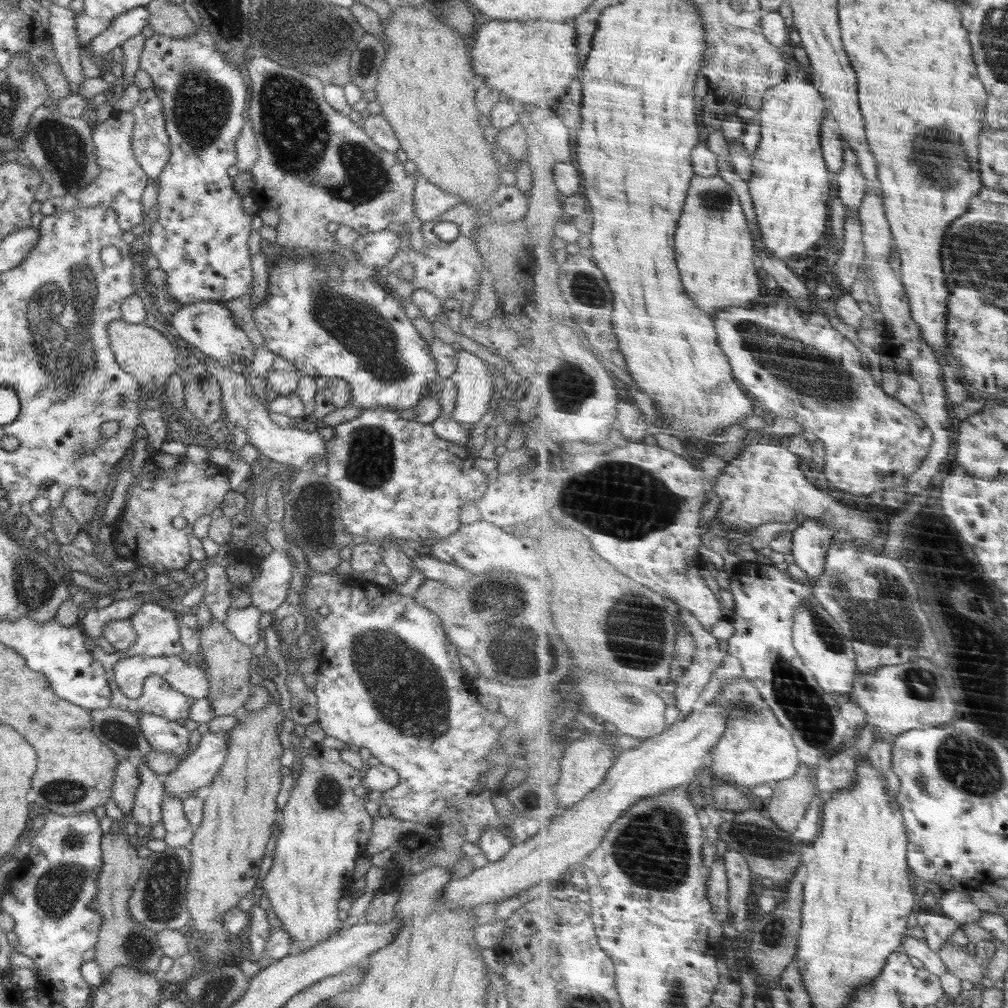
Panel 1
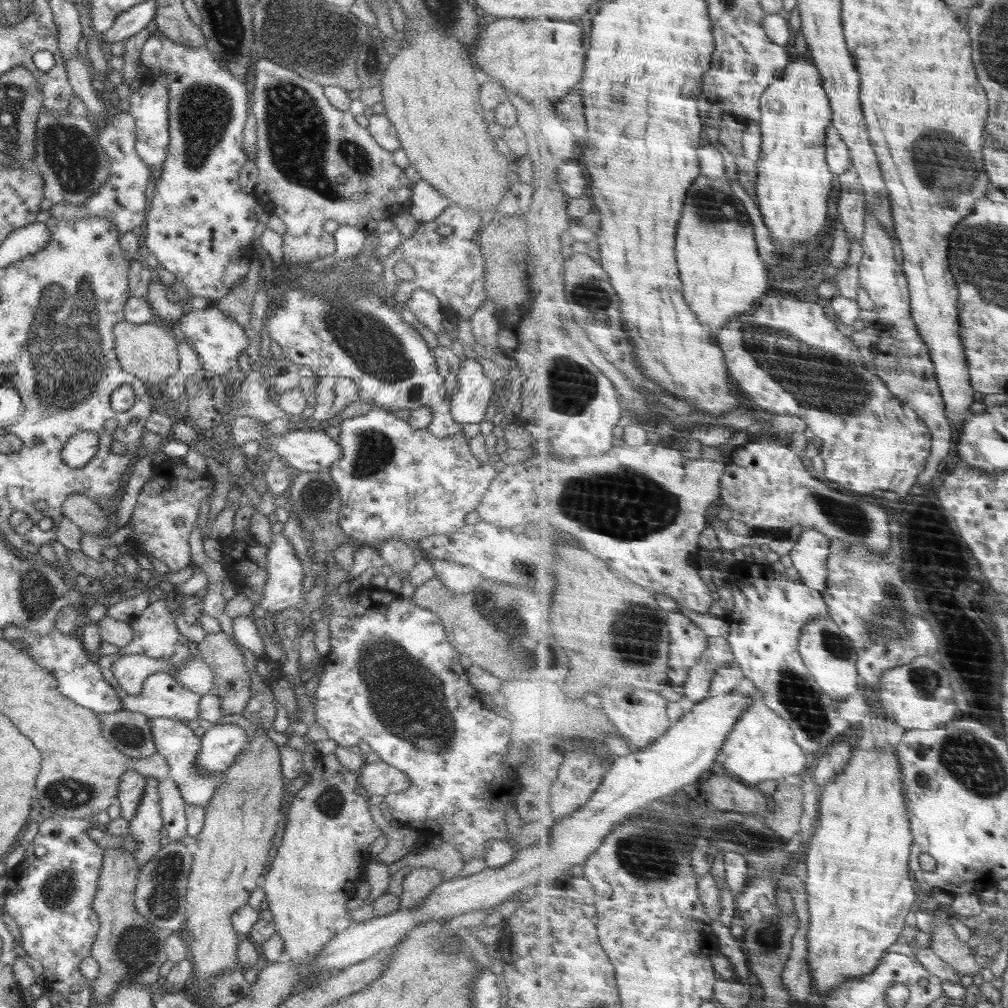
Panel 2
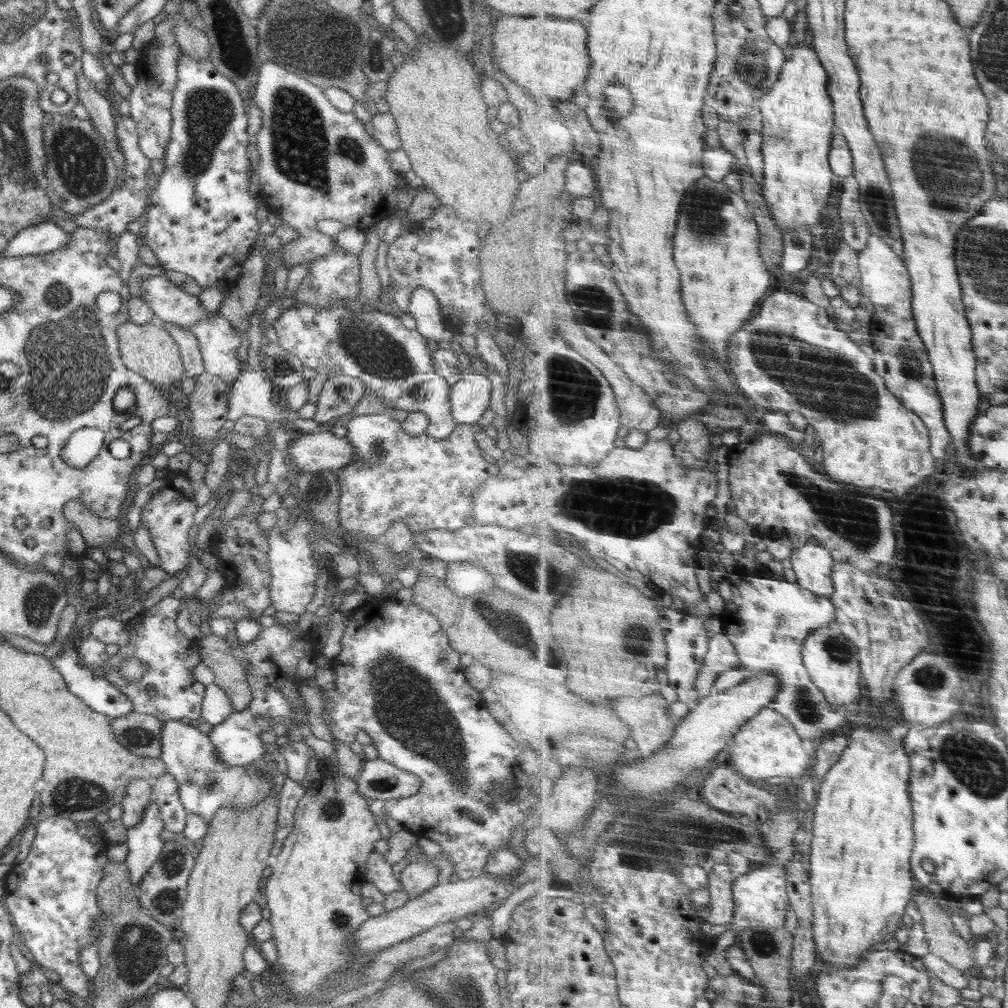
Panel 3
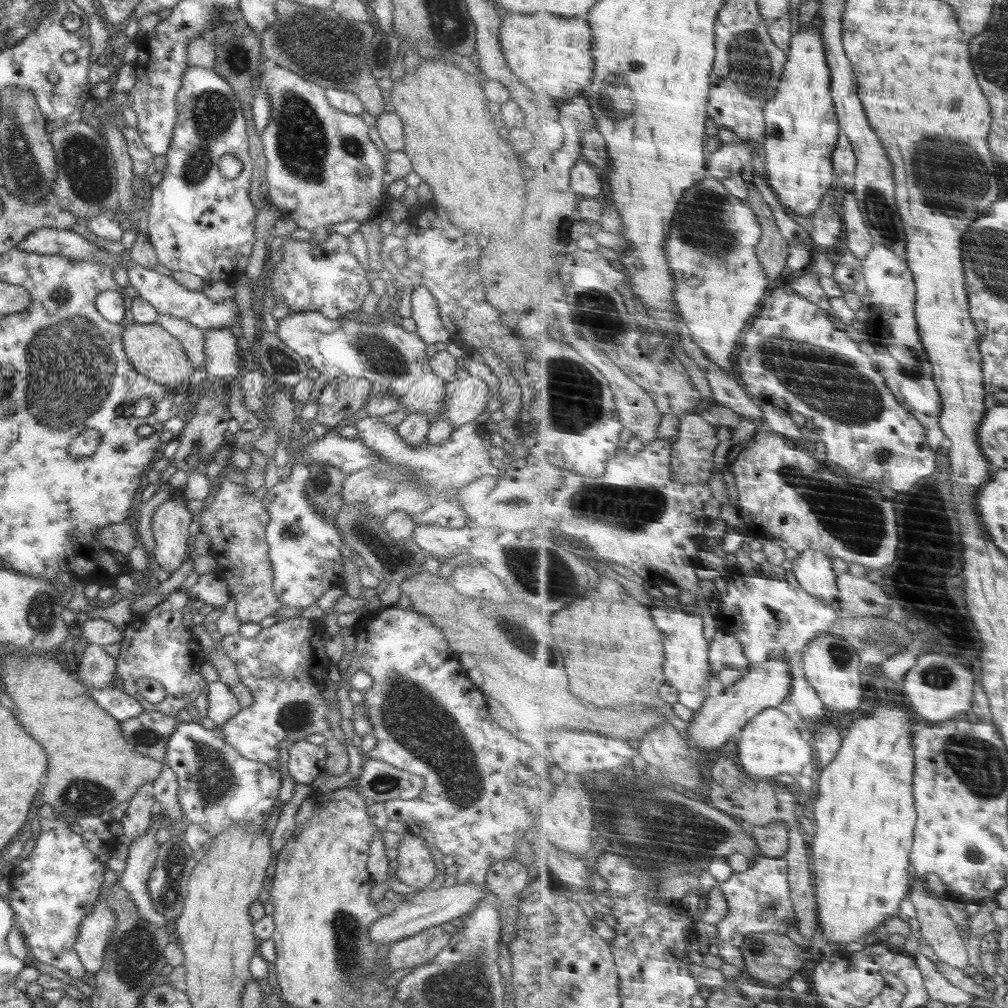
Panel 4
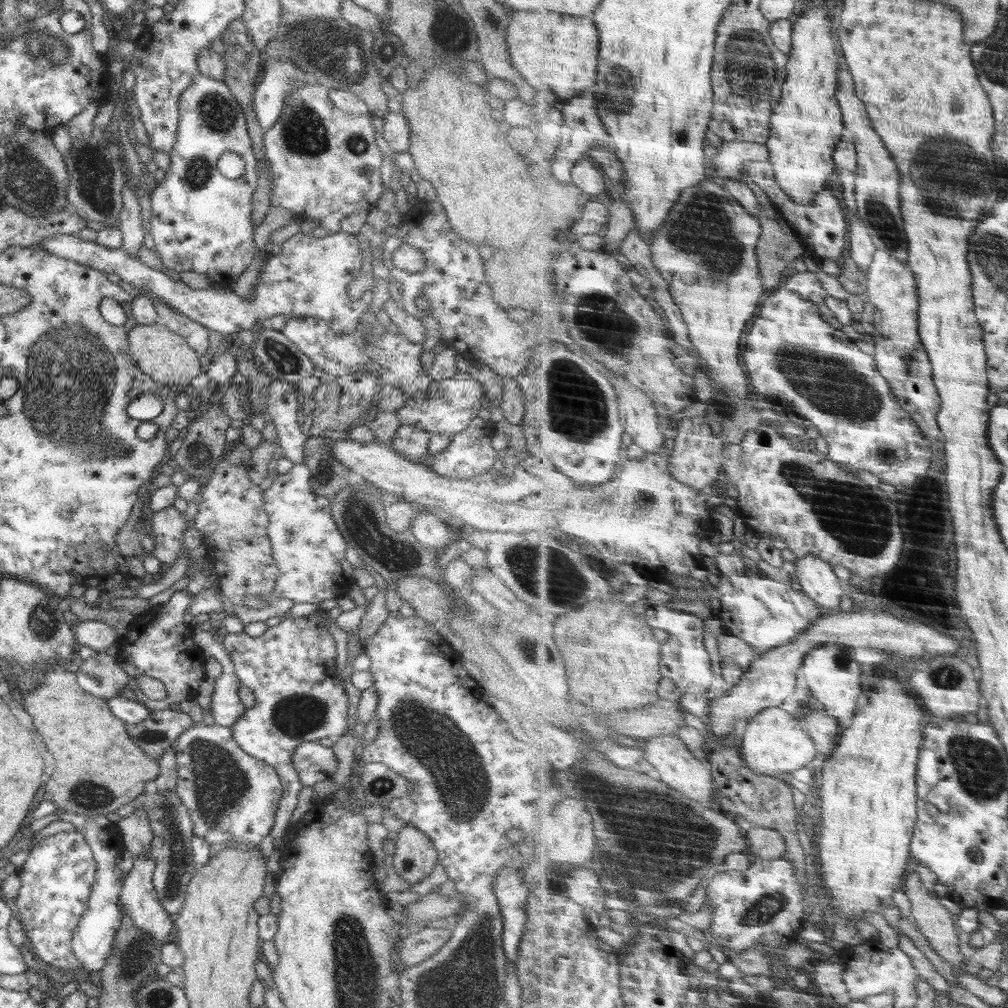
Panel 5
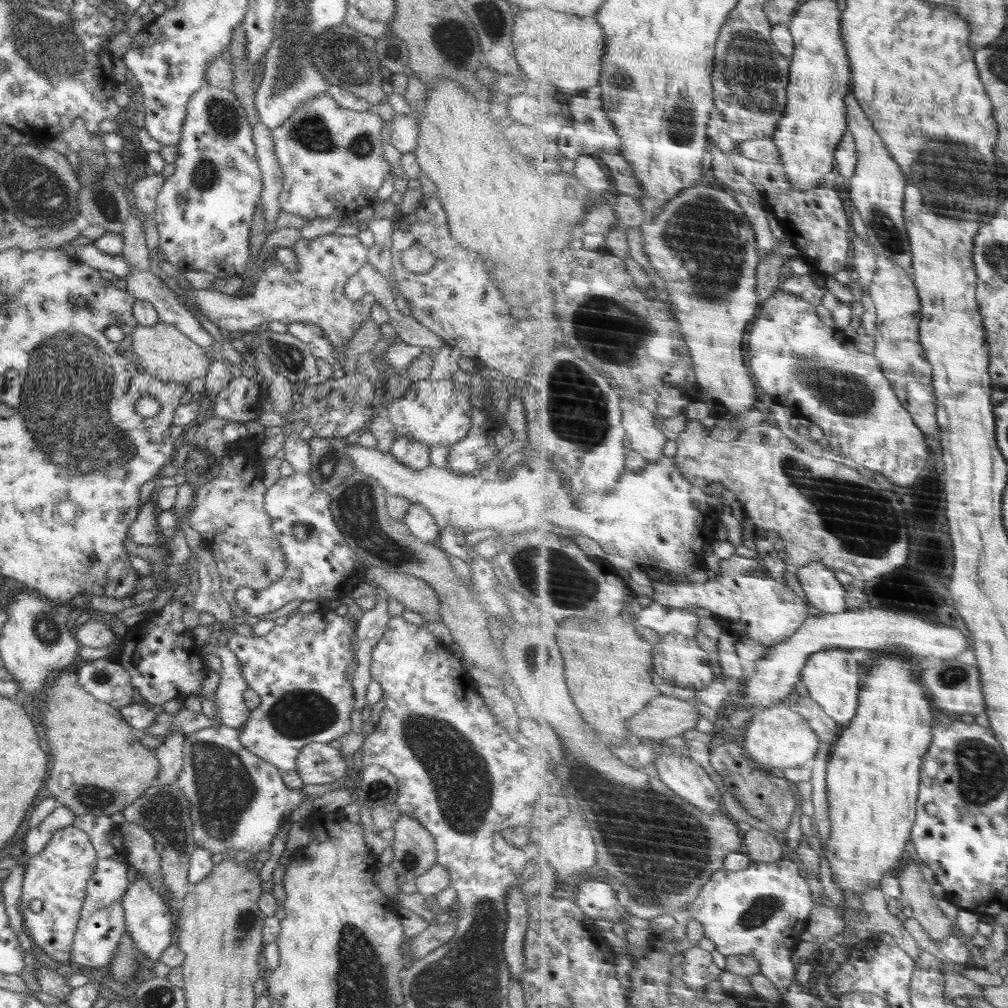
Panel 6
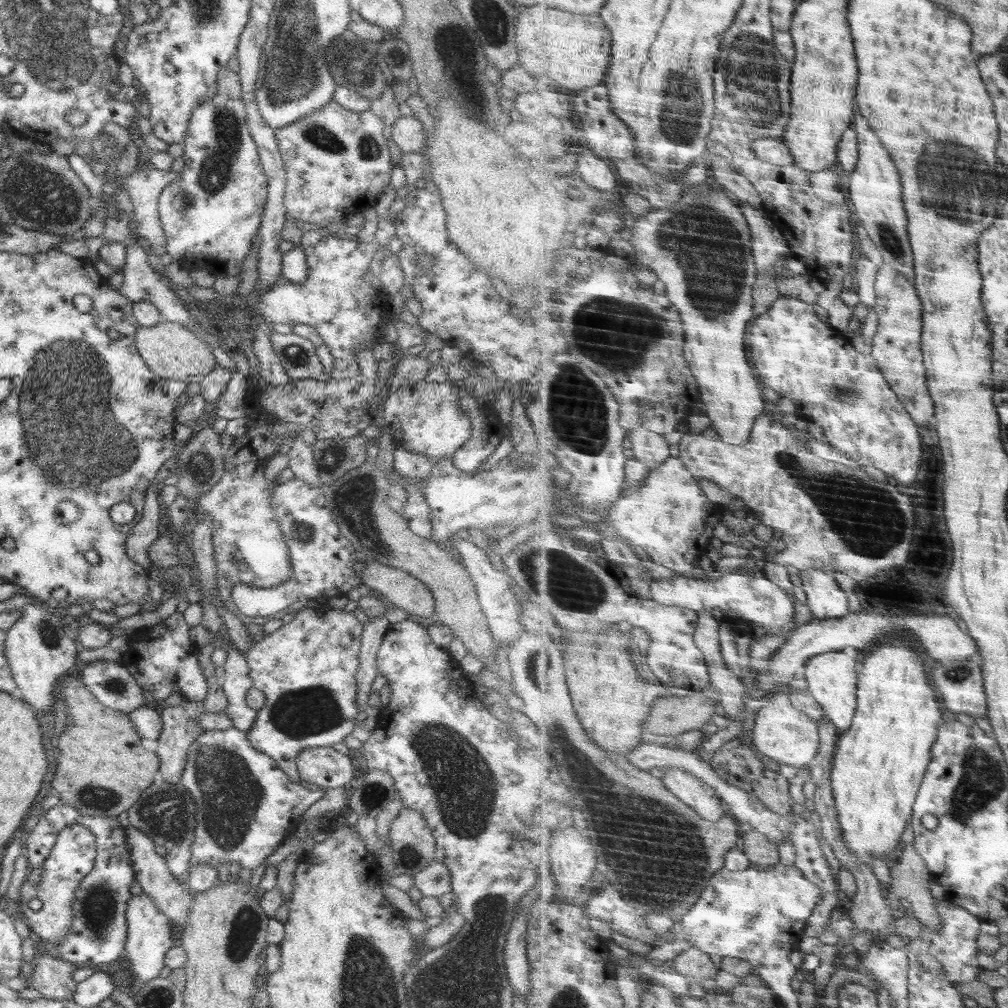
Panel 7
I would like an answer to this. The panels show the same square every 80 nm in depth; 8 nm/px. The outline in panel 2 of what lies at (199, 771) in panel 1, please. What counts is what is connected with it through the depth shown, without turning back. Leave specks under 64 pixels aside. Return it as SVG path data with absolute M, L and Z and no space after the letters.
M214 723L206 725L206 732L201 736L201 751L195 758L197 766L203 772L224 772L234 761L238 755L242 755L249 745L249 736L246 731L238 725Z

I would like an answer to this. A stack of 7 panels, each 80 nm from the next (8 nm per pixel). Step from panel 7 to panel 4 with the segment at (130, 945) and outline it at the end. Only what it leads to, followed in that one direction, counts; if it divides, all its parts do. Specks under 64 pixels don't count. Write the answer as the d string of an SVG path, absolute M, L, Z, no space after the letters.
M153 816L148 832L136 840L126 841L129 844L127 865L121 873L121 885L128 892L132 902L137 906L140 916L157 927L172 930L173 923L154 910L148 892L149 874L154 868L159 850L155 836L161 828L161 822Z

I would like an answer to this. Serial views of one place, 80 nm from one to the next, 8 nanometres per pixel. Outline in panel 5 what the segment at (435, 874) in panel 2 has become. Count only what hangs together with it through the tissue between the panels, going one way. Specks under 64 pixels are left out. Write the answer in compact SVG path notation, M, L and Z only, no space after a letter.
M405 823L395 838L392 866L406 883L424 880L437 863L437 852L432 841L415 827Z

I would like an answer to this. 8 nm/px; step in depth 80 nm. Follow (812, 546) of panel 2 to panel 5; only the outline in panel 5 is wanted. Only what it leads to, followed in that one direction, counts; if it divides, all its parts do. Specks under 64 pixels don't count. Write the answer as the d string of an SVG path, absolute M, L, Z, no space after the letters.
M808 556L795 562L796 578L803 591L823 607L839 610L844 598L844 586L834 572L834 566L820 556Z

